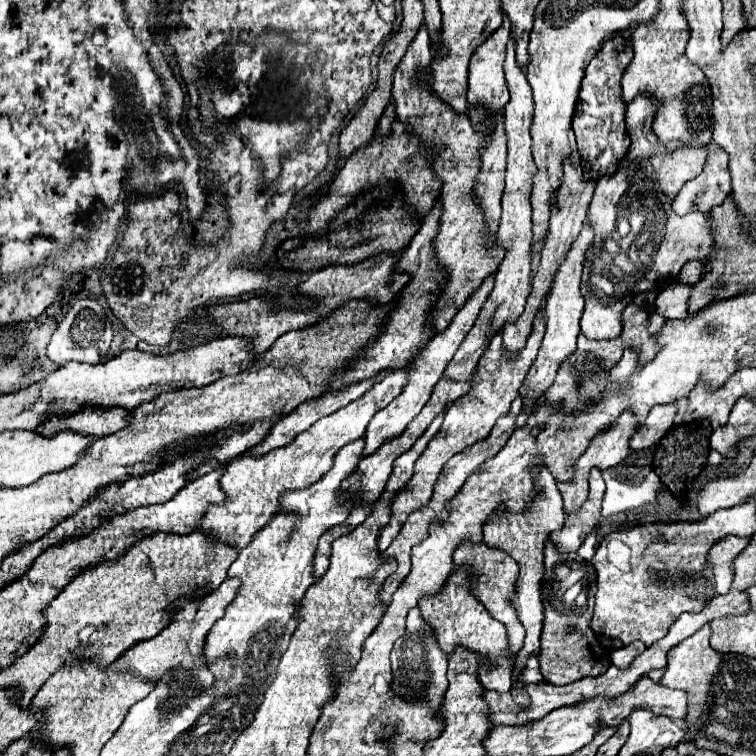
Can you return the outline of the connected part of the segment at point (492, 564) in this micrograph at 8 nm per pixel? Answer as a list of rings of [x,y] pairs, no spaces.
[[[486,542],[460,544],[454,550],[452,558],[454,558],[456,566],[468,566],[476,572],[476,578],[472,582],[472,592],[486,606],[486,610],[508,628],[510,652],[516,654],[522,648],[522,642],[524,642],[524,626],[520,626],[520,620],[516,618],[516,610],[512,610],[512,606],[508,606],[508,598],[512,598],[512,594],[516,590],[516,574],[518,574],[516,562],[512,562],[512,558],[508,558],[508,554],[486,546]]]

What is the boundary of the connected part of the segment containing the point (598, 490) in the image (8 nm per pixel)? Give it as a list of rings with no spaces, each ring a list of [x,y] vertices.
[[[592,470],[590,494],[588,494],[584,506],[580,506],[578,512],[572,512],[572,514],[566,512],[564,526],[550,534],[552,542],[556,544],[556,548],[560,552],[576,552],[578,546],[582,544],[584,536],[594,530],[594,526],[600,520],[600,504],[602,504],[604,490],[606,490],[606,486],[604,486],[604,478],[602,478],[602,470]]]

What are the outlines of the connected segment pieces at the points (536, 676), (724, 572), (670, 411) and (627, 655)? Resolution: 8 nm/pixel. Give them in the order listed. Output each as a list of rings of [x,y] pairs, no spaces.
[[[528,658],[526,662],[526,668],[520,672],[520,680],[524,682],[544,682],[542,674],[540,674],[540,668],[538,668],[538,660],[534,658]]]
[[[720,538],[716,546],[708,552],[708,564],[712,566],[714,580],[718,584],[718,594],[728,594],[730,582],[732,582],[732,558],[744,550],[748,544],[748,538]]]
[[[656,404],[646,422],[642,426],[636,428],[632,440],[628,442],[632,450],[644,450],[644,448],[652,448],[658,438],[662,438],[672,426],[674,426],[674,418],[676,418],[678,408],[674,404]]]
[[[634,642],[634,644],[622,646],[622,648],[618,648],[618,650],[612,652],[610,662],[612,662],[616,668],[628,668],[628,664],[630,664],[638,654],[642,654],[644,648],[646,648],[646,646],[644,646],[642,642]]]

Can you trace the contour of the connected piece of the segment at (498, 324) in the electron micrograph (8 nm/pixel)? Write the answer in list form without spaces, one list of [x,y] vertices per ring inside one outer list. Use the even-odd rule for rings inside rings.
[[[514,38],[508,40],[506,48],[506,82],[510,88],[510,100],[504,106],[504,126],[508,134],[508,166],[506,166],[506,186],[502,192],[502,220],[500,220],[500,232],[498,232],[498,244],[506,250],[498,274],[496,274],[496,284],[482,306],[474,328],[466,334],[464,342],[456,350],[454,358],[444,370],[446,378],[452,380],[466,380],[472,370],[476,368],[486,342],[502,330],[506,322],[514,322],[526,304],[530,282],[532,282],[532,206],[530,206],[530,194],[534,186],[534,176],[536,176],[536,164],[532,158],[532,140],[530,140],[530,126],[532,126],[532,88],[528,86],[524,70],[518,66],[514,58]]]

